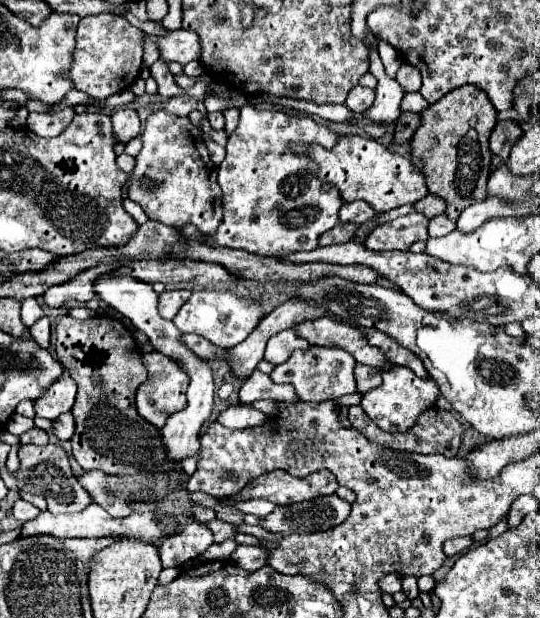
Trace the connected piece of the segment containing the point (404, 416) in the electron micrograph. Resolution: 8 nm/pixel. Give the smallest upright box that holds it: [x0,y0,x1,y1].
[360,366,438,432]

